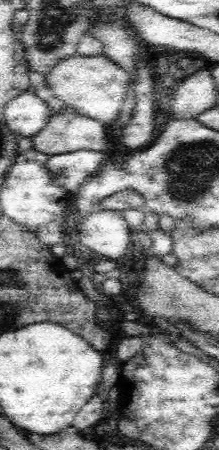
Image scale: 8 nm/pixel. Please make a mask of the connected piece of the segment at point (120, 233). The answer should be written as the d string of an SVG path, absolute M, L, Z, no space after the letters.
M112 210L91 213L78 228L77 242L82 250L117 260L125 256L134 241L134 234L123 215Z

